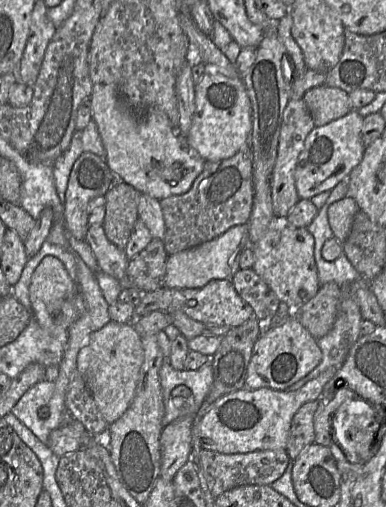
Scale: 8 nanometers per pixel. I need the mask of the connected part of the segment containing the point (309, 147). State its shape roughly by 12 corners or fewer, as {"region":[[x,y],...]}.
{"region":[[357,109],[308,134],[300,199],[331,191],[362,161]]}

